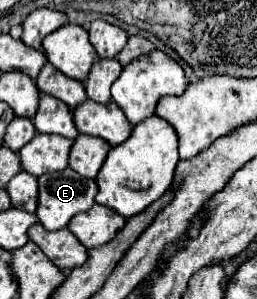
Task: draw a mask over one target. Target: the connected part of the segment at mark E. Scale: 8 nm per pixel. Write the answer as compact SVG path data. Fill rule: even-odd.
M72 168L52 172L52 174L44 174L44 176L38 178L38 184L40 184L40 196L38 196L36 216L46 230L66 228L66 224L72 220L72 216L76 216L80 212L86 212L94 206L94 196L98 192L96 180L84 178L78 172L74 172Z

